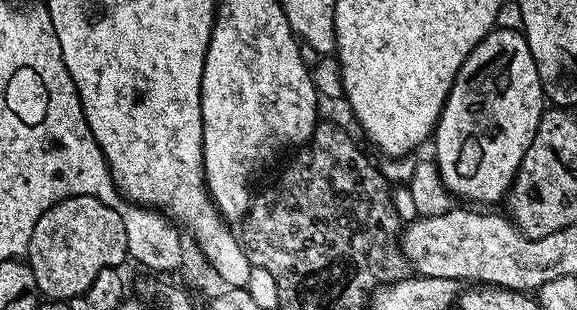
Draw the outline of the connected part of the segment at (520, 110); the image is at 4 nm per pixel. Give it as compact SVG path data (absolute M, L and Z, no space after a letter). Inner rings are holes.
M494 28L472 49L470 56L466 56L436 122L434 161L445 189L457 199L465 198L468 204L503 203L522 164L522 156L526 156L526 148L530 148L534 140L545 109L544 89L530 52L530 44L519 30Z

